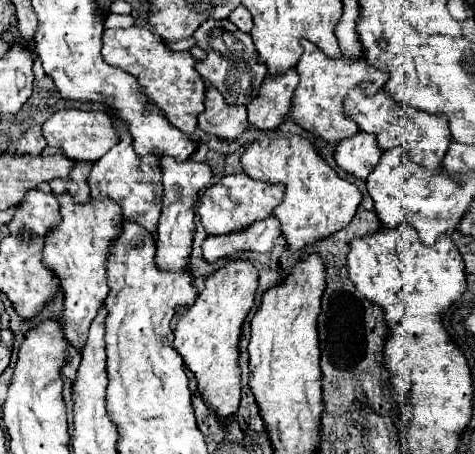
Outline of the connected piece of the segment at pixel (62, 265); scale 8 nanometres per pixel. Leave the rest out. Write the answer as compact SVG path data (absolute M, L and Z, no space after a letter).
M55 194L59 202L61 222L53 226L45 236L43 262L55 272L63 290L65 290L65 312L63 312L63 330L69 342L81 350L87 338L89 324L93 322L97 308L107 298L107 280L105 280L105 262L109 254L109 242L121 234L121 206L111 198L101 202L89 200L77 204L71 194Z

